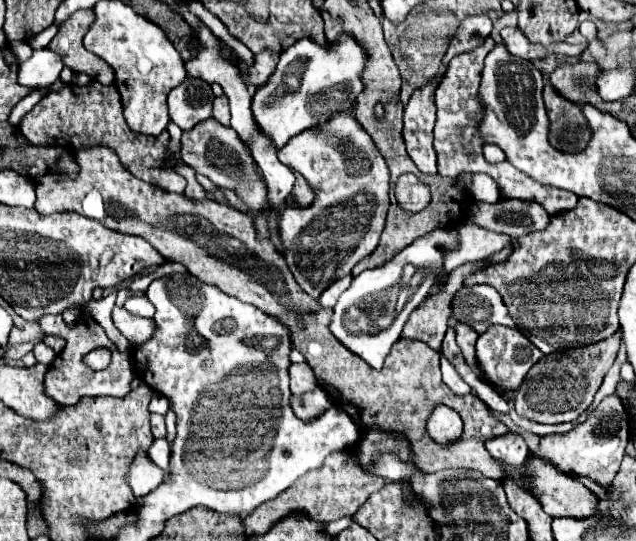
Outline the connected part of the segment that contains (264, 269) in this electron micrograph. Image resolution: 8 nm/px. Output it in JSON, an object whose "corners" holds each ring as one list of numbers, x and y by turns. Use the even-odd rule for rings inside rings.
{"corners":[[108,147,76,149,74,155,76,163,80,165,78,179,44,177,34,181,38,197,34,209,40,215,64,211,82,213,82,199,92,189,98,189,106,207,106,217,102,221,104,227,146,239,168,261,182,263,200,281,216,285,220,291,244,303,256,305,268,315,284,319,284,323,288,323,296,335,296,349,306,357,318,385,330,395,334,405,342,407,364,431,370,425,380,425,388,431,408,433,408,439,416,451,416,465,422,469,422,473,436,473,440,469,476,469,496,481,510,477,518,487,528,491,550,517,588,519,600,513,598,495,594,495,584,483,560,473,550,463,544,463,544,459,530,459,528,463,514,467,512,475,508,475,508,467,488,453,486,441,506,435,510,429,494,419,494,415,476,395,470,393,456,397,442,383,440,353,430,349,426,343,398,339,380,371,372,369,362,357,346,349,328,329,332,309,316,307,314,299,300,291,284,257,276,251,276,247,272,247,272,241,266,237,260,239,254,215,250,211,242,213,216,201,194,201,150,187,148,183,130,175,130,171,120,163,118,155],[308,309,314,309,316,315,308,317],[436,403,452,407,464,421,464,435,460,437,460,443,454,443,452,447,440,447,426,433,426,419]]}

